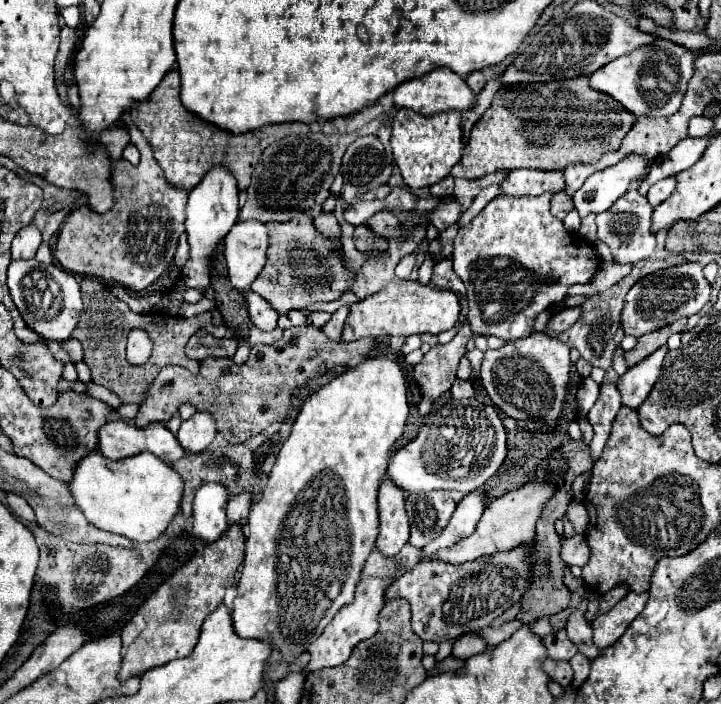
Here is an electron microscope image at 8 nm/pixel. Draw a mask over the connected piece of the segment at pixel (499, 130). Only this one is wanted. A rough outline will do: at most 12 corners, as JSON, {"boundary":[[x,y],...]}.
{"boundary":[[572,80],[502,86],[466,178],[564,170],[616,150],[634,116]]}

